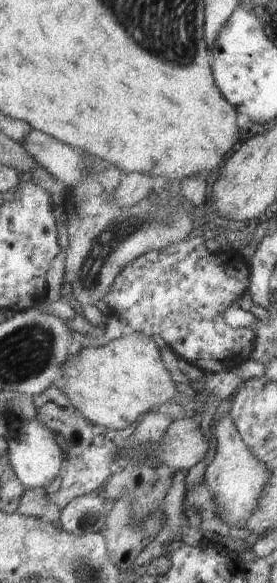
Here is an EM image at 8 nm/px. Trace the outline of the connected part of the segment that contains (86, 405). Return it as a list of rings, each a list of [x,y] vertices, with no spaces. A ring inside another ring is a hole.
[[[126,330],[119,338],[74,349],[61,368],[67,380],[60,389],[88,421],[110,429],[138,424],[148,412],[173,401],[176,395],[176,382],[164,367],[160,348],[146,332]]]

